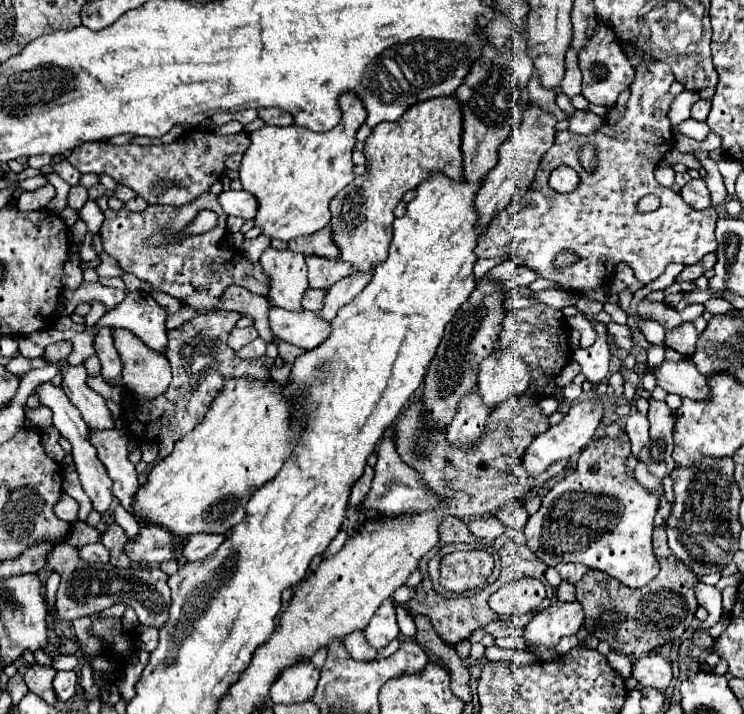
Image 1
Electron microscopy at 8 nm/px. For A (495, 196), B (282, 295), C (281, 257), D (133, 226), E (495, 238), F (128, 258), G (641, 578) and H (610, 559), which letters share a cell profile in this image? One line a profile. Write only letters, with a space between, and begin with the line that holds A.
A
B C
D F
E
G H

